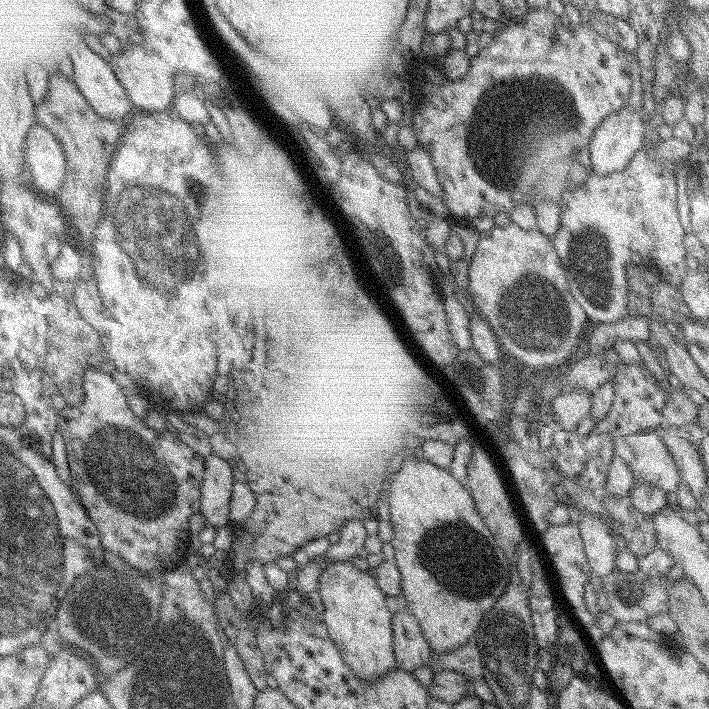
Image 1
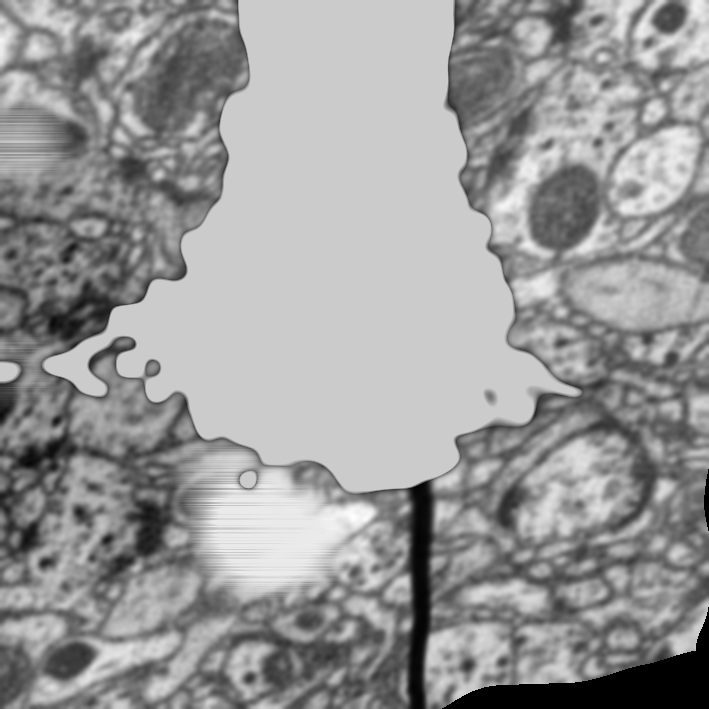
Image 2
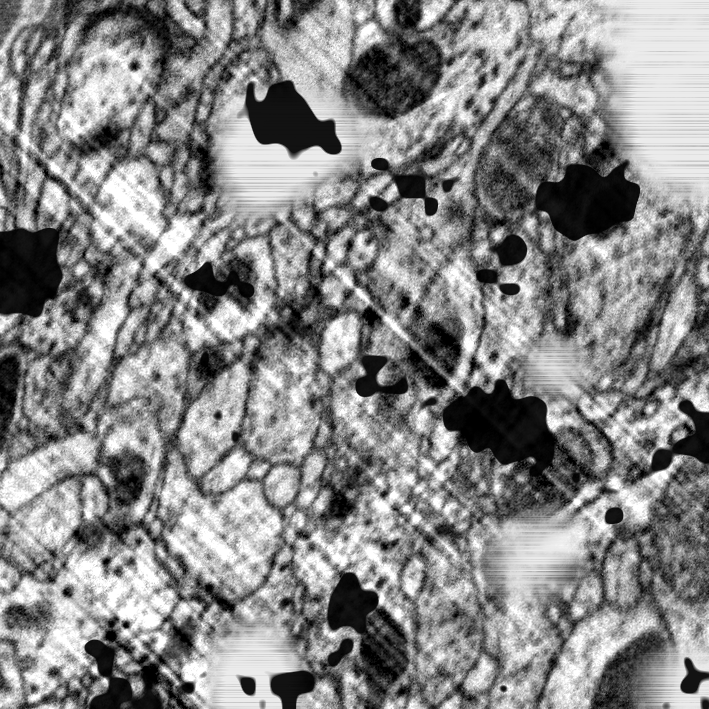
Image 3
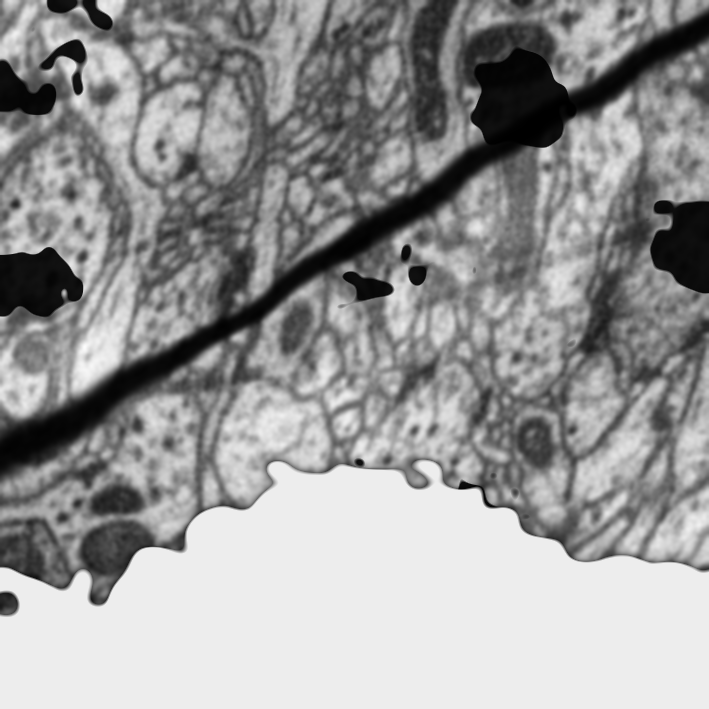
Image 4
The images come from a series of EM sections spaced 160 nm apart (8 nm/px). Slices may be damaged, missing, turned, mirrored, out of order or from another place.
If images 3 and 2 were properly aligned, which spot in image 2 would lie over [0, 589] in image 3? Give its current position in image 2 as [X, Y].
[106, 630]

